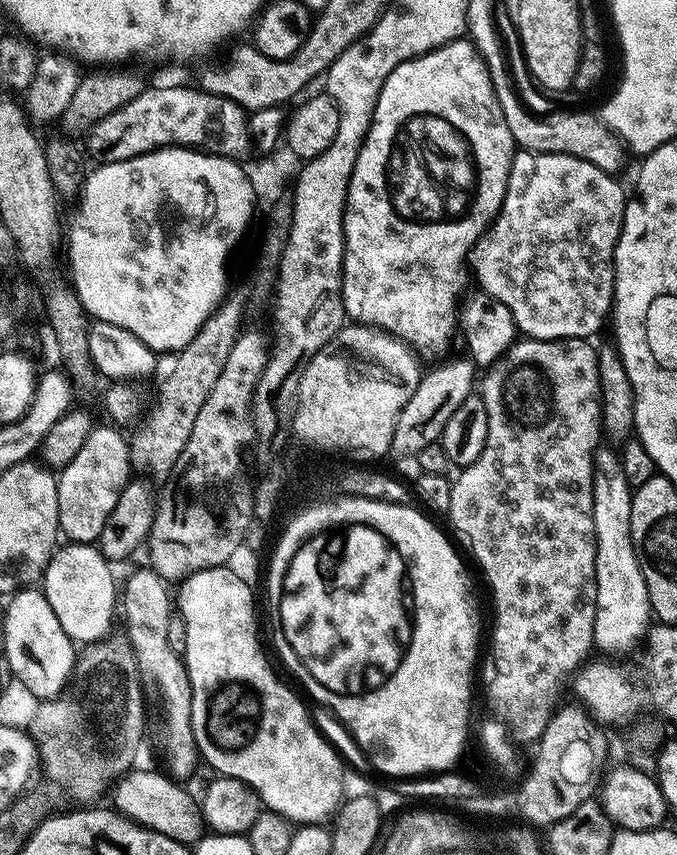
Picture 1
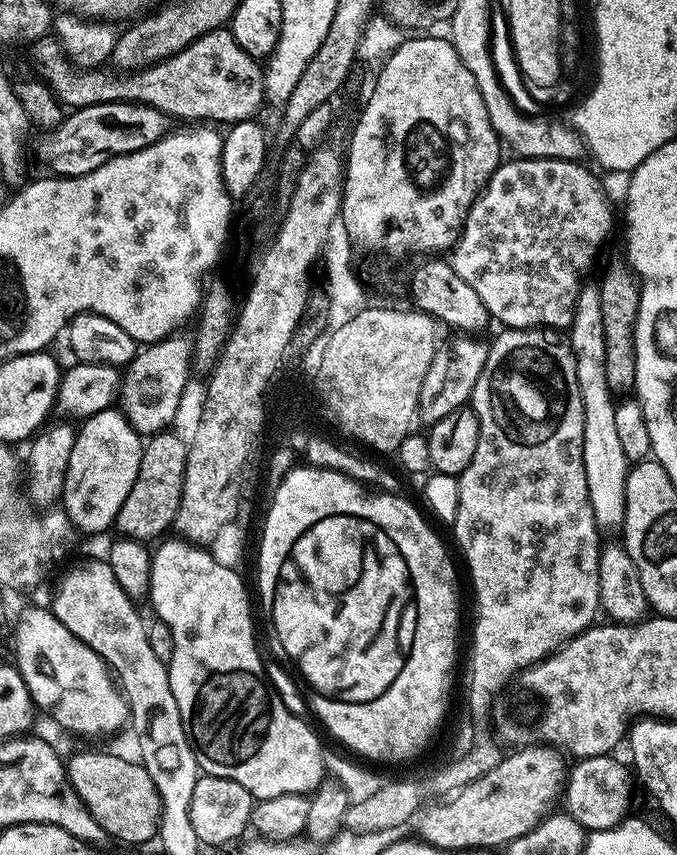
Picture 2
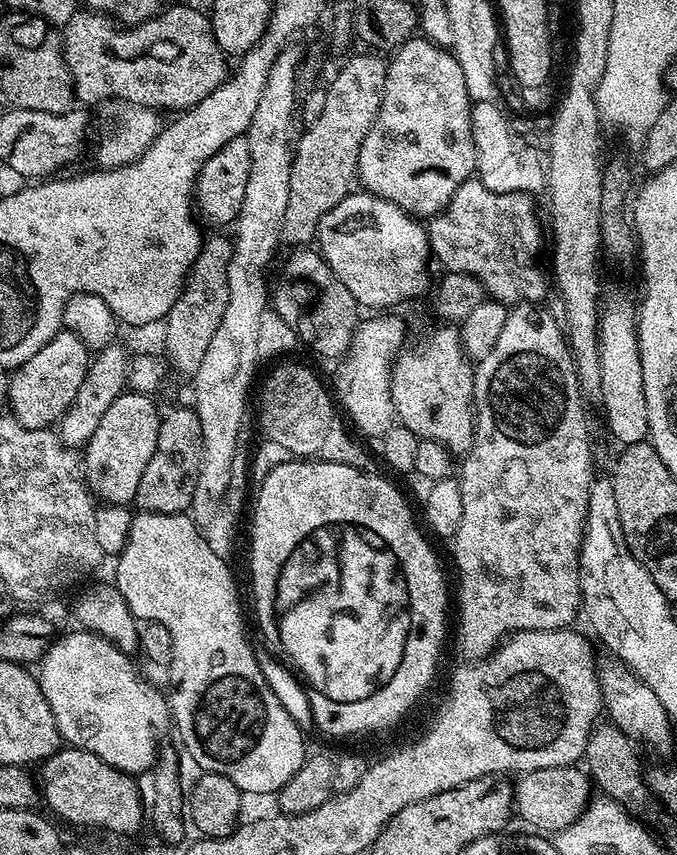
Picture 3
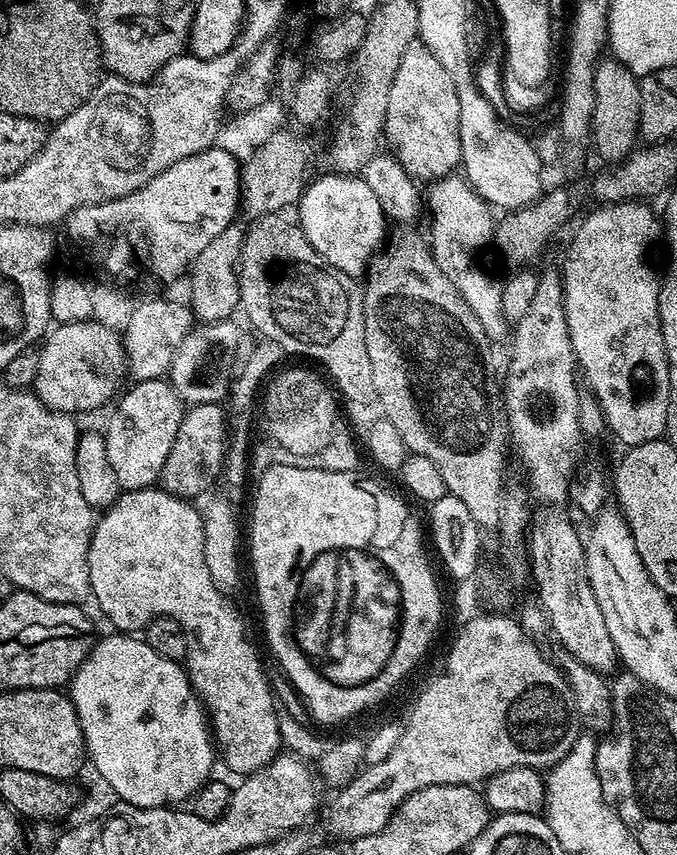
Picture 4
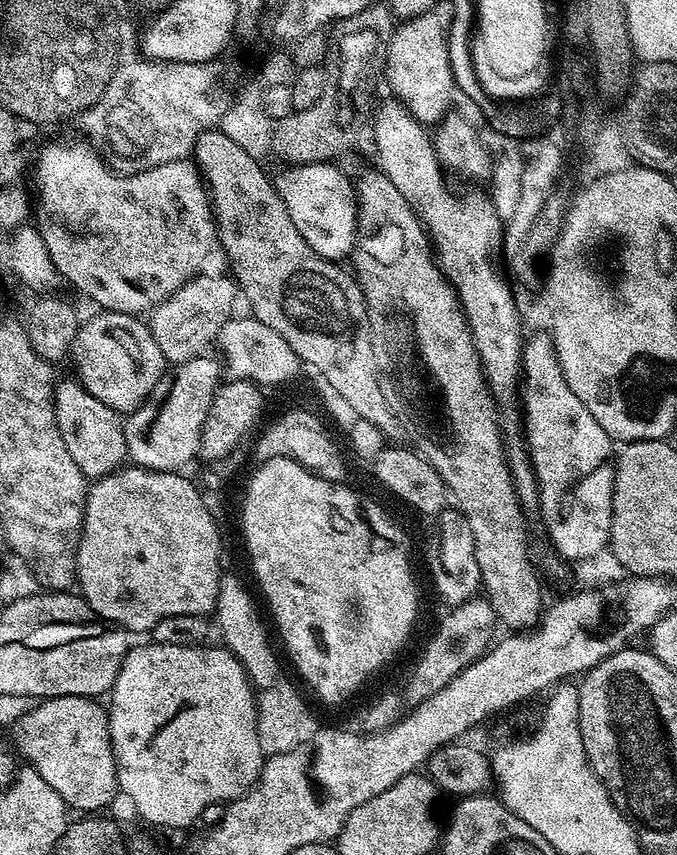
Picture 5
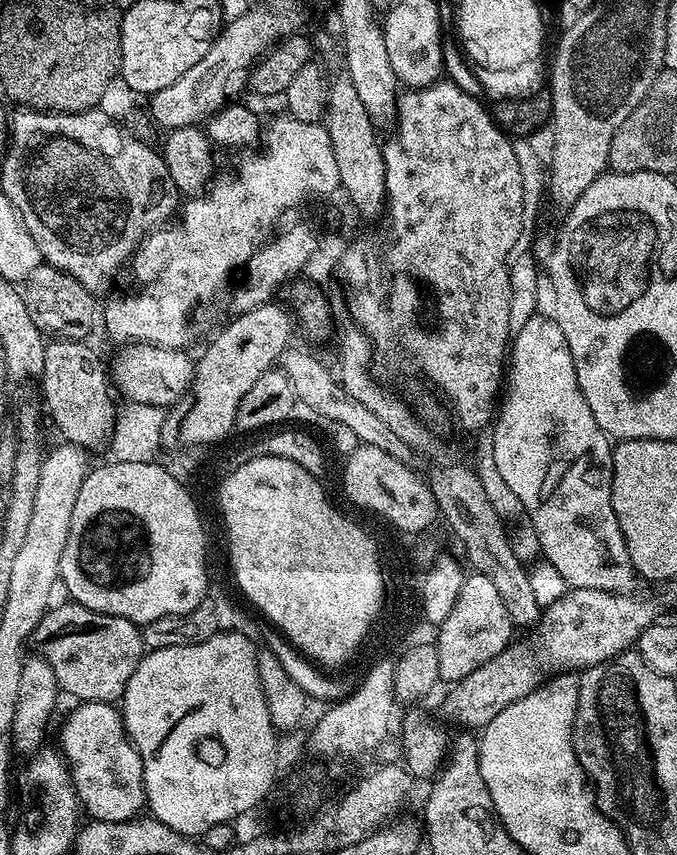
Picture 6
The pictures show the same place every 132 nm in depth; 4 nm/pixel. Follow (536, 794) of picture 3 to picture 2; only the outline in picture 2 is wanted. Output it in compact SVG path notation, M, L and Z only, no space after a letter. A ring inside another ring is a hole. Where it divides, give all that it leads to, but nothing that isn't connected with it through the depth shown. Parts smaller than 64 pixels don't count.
M615 755L586 756L571 765L564 795L563 803L568 803L567 815L572 816L589 833L605 832L611 828L618 828L629 819L632 808L632 784L634 776L629 765L615 760Z

